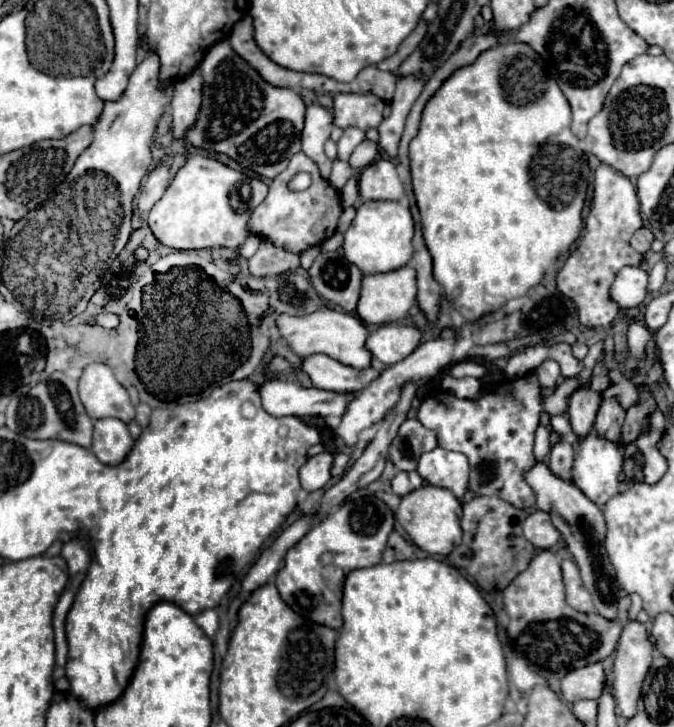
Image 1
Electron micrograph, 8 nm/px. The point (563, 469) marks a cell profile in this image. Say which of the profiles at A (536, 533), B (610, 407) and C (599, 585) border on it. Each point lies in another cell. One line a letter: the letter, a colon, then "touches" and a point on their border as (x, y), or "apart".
A: apart
B: apart
C: touches (555, 473)

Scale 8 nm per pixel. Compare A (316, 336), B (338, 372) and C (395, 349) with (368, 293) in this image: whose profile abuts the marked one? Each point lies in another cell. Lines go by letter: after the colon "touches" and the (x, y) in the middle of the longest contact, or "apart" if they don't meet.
A: touches (361, 320)
B: apart
C: touches (387, 323)

